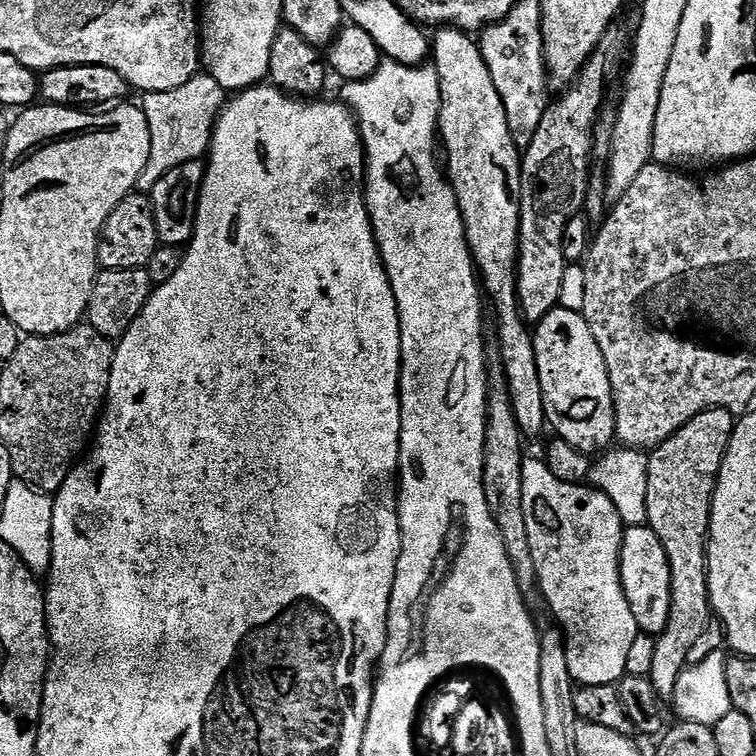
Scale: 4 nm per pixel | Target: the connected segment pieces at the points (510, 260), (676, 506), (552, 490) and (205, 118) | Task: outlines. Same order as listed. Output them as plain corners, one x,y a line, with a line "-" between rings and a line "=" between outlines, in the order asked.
441,27
437,36
430,40
430,56
440,83
440,122
438,136
442,148
448,151
446,175
456,194
456,201
464,219
464,233
468,248
472,251
472,263
476,265
483,291
492,299
496,311
496,334
500,338
498,358
503,362
508,379
510,398
514,406
514,418
518,418
520,432
526,438
540,436
549,427
546,402
542,394
542,378
538,378
538,358
532,341
529,321
520,312
516,264
520,260
520,199
522,198
521,149
517,148
506,122
506,106
498,98
494,78
490,78
490,66
482,58
479,43
460,28
=
708,408
702,414
690,418
690,422
686,422
682,430
666,438
666,442
651,449
648,456
647,527
652,528
654,534
658,534
658,542
662,542
662,550
666,550
666,558
670,562
670,622
666,622
666,630
662,630
662,634
656,637
648,681
665,702
671,701
674,686
678,686
682,670
689,665
690,650
714,618
712,603
708,597
708,527
712,517
712,499
718,474
722,470
722,462
726,458
726,450
730,446
736,422
737,417
724,408
=
525,459
522,466
522,510
526,514
526,538
530,538
530,554
534,554
534,570
538,570
540,595
556,615
568,645
568,661
573,681
580,686
619,685
626,675
626,657
640,627
630,614
624,587
620,581
620,551
626,527
606,498
606,494
584,484
567,484
550,474
543,459
=
197,74
183,86
174,86
174,90
145,92
142,100
146,122
150,126
150,159
138,178
136,188
148,194
162,174
174,170
174,166
182,166
182,162
203,157
211,149
216,119
226,103
226,89
218,86
212,76

